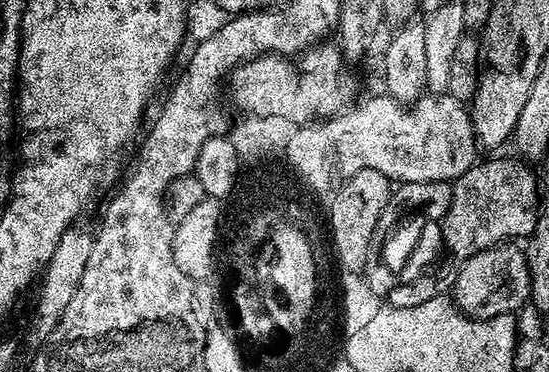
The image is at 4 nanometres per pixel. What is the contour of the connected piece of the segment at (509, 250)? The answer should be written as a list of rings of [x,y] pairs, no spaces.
[[[506,241],[473,254],[460,264],[451,297],[458,308],[470,318],[494,319],[513,315],[524,308],[532,298],[533,280],[528,254],[518,244]]]

